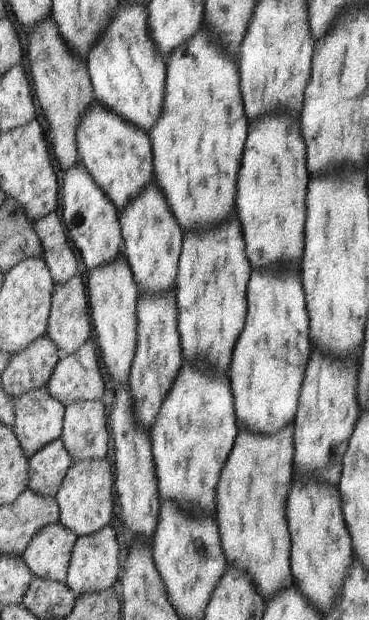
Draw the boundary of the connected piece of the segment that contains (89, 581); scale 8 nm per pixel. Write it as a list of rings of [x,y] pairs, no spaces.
[[[110,525],[98,533],[79,537],[76,541],[67,584],[72,588],[72,591],[75,591],[78,598],[87,593],[97,594],[113,588],[114,583],[120,579],[120,545],[118,545],[116,535],[118,533]]]

